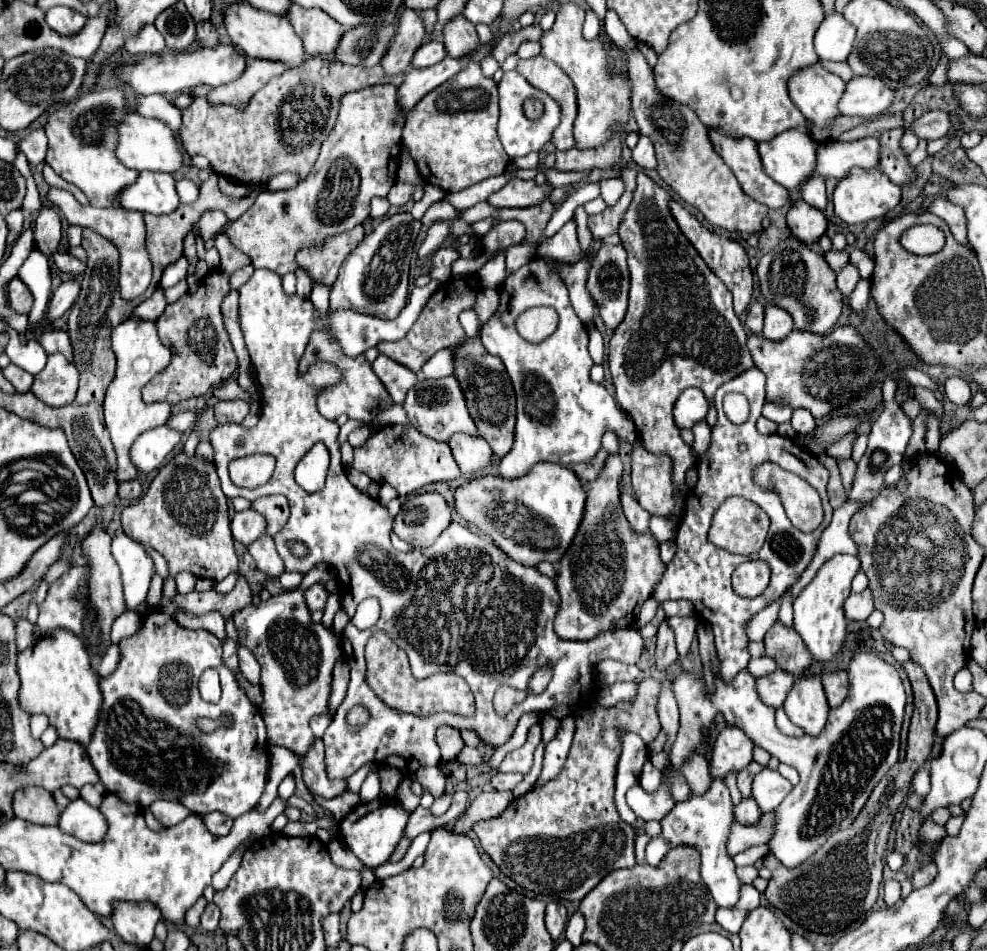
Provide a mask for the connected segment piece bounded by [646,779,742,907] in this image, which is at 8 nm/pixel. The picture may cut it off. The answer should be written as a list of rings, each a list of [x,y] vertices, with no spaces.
[[[714,779],[710,789],[704,795],[678,802],[672,811],[660,821],[662,833],[658,837],[652,837],[650,843],[646,845],[646,861],[652,867],[656,867],[660,863],[660,859],[672,847],[678,847],[678,845],[696,847],[696,851],[700,853],[700,859],[702,859],[700,875],[704,879],[704,885],[710,889],[718,907],[730,907],[738,901],[738,891],[742,885],[734,873],[734,863],[732,863],[730,855],[726,853],[726,841],[728,841],[732,821],[734,821],[732,819],[732,799],[730,799],[726,781]]]

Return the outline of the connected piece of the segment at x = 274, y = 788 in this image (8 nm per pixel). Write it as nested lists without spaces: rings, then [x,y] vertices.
[[[269,746],[270,763],[267,773],[267,782],[265,785],[260,803],[256,805],[258,811],[264,811],[274,799],[278,796],[278,786],[281,781],[293,772],[300,765],[300,760],[296,754],[282,746]]]

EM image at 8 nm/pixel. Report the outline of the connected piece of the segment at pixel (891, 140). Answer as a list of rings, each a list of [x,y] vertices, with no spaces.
[[[890,129],[884,131],[878,141],[880,141],[880,169],[896,183],[896,185],[906,185],[914,179],[914,169],[908,167],[906,155],[900,151],[900,137],[904,129]]]

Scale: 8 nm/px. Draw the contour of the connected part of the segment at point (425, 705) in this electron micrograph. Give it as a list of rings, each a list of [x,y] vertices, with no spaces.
[[[374,633],[370,637],[365,648],[365,658],[368,685],[390,707],[400,709],[400,711],[420,713],[420,715],[428,715],[436,711],[450,711],[450,713],[460,713],[460,715],[474,713],[472,691],[462,677],[454,673],[438,673],[426,681],[416,681],[410,673],[406,653],[386,633]]]

